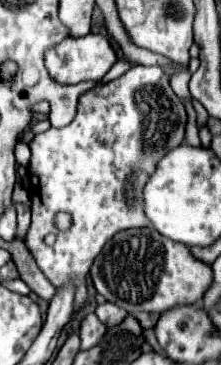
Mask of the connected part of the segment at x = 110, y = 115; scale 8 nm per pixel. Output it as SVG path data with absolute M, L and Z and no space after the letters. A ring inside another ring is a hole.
M135 65L125 75L109 83L97 83L95 89L89 89L79 97L77 117L71 125L63 129L51 127L45 133L35 135L31 141L31 163L29 163L29 177L31 177L31 201L33 201L33 219L27 231L25 245L33 253L39 269L51 281L55 289L63 289L63 285L75 285L75 313L83 307L87 299L87 285L85 277L93 265L93 259L99 255L103 245L119 231L147 227L147 215L143 213L143 187L149 175L155 171L155 165L175 147L185 143L185 125L187 125L187 111L183 101L173 93L169 85L169 77L163 73L161 67L145 67ZM59 211L67 211L73 215L73 225L69 231L55 229L55 215ZM53 233L55 243L45 245L45 237Z

